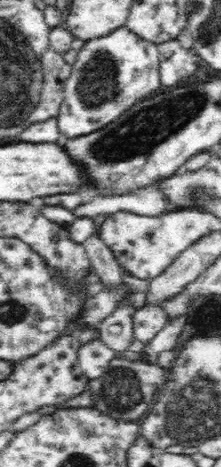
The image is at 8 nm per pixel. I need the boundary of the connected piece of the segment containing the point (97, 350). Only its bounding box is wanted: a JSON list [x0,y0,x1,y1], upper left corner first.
[77,338,116,380]

